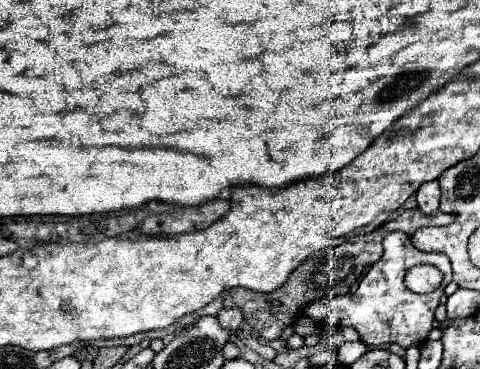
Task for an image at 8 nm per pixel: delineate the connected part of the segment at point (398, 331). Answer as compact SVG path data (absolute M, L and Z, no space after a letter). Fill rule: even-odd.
M401 231L387 233L383 239L383 247L383 257L359 281L355 293L343 297L325 297L317 303L311 303L309 309L305 309L305 315L316 322L324 322L329 332L338 327L353 327L359 333L359 339L373 347L379 347L383 343L399 343L401 347L409 347L411 343L423 343L433 327L435 309L439 305L443 289L451 281L451 263L441 253L421 253L413 247L411 237ZM419 263L435 265L443 273L441 287L433 293L419 295L405 287L405 271Z

